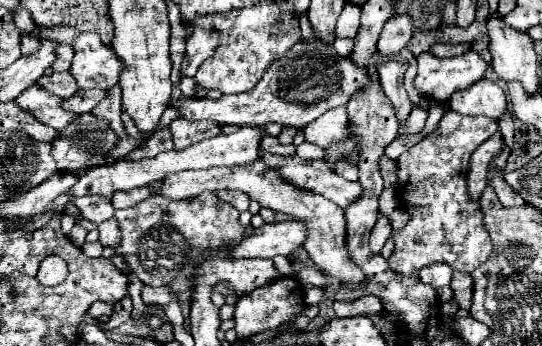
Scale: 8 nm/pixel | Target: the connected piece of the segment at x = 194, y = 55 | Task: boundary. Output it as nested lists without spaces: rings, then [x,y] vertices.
[[[198,29],[198,33],[192,33],[188,37],[186,57],[180,65],[180,75],[182,77],[194,77],[196,69],[200,67],[200,63],[208,55],[210,55],[210,33],[202,33],[202,29]]]

